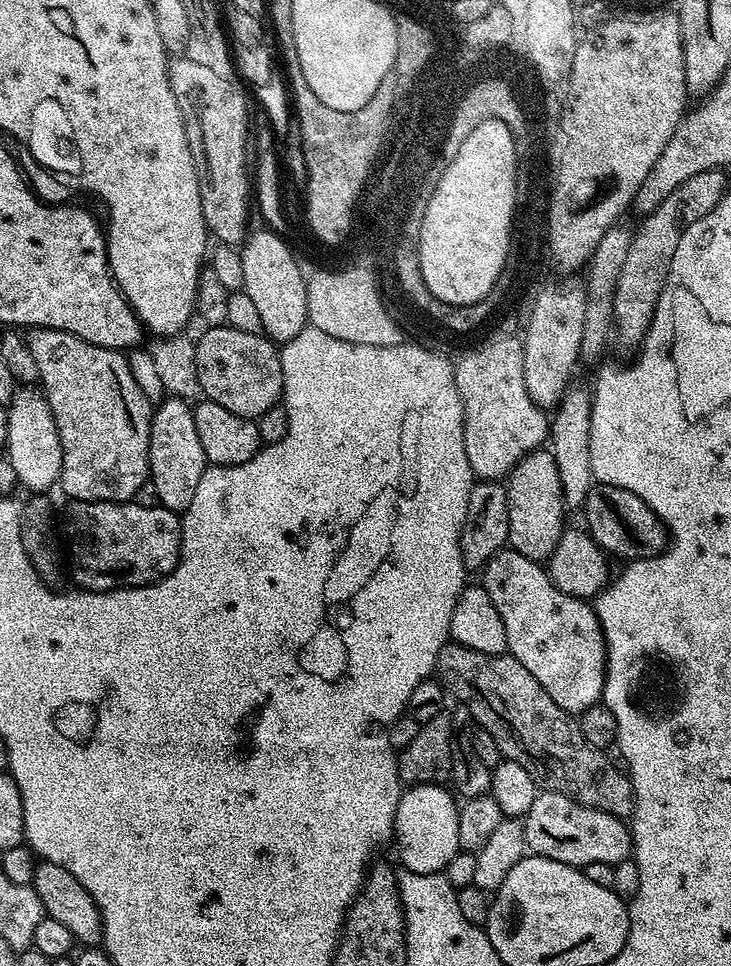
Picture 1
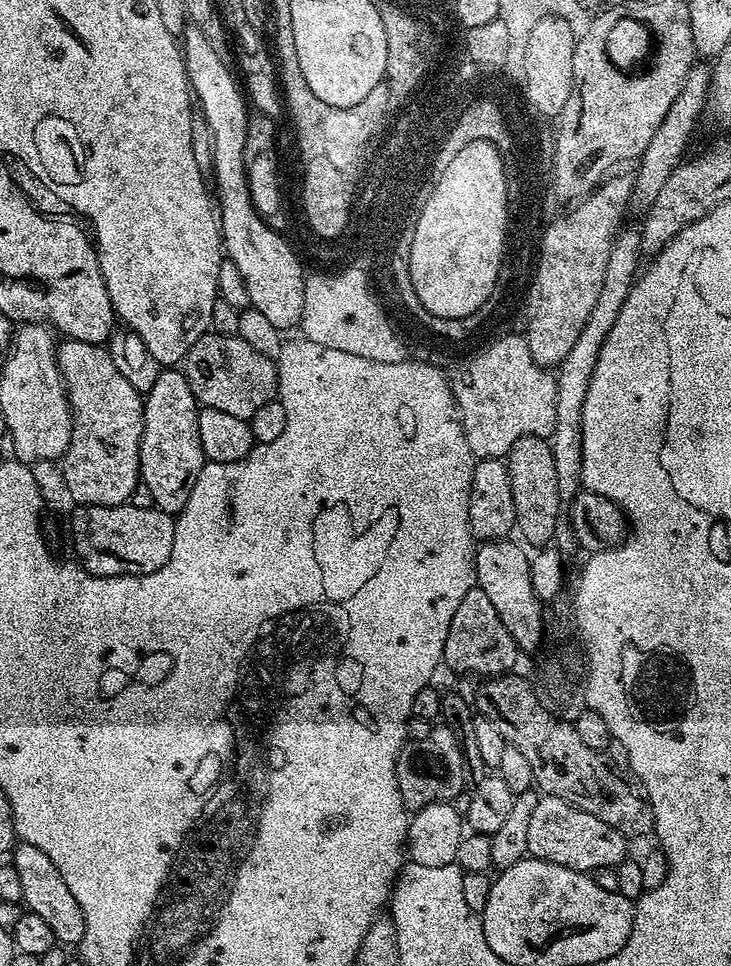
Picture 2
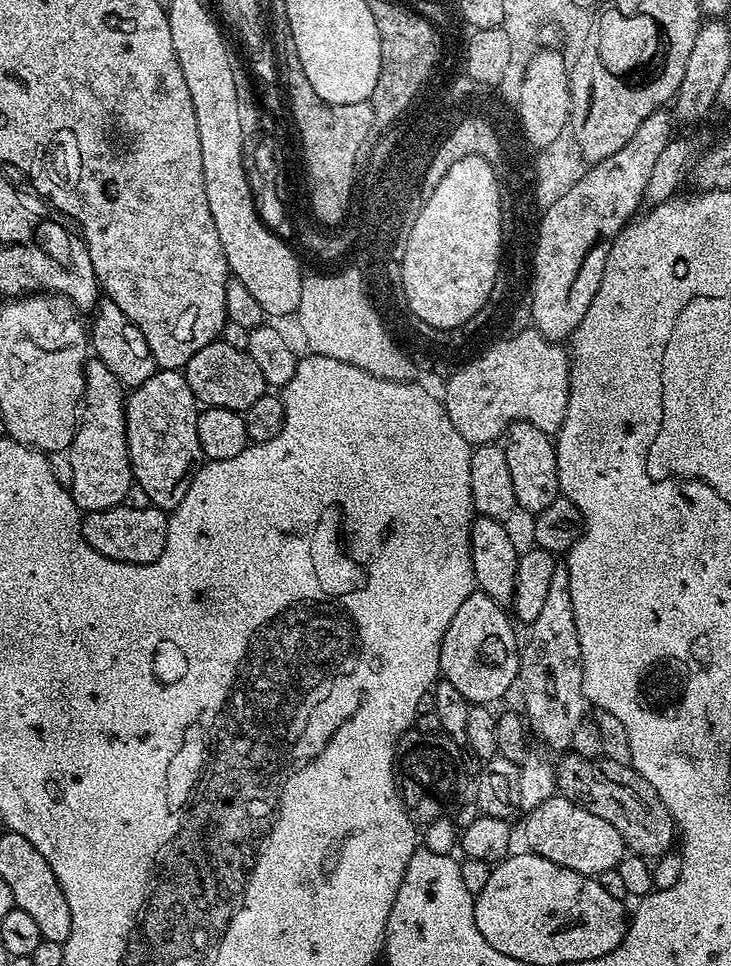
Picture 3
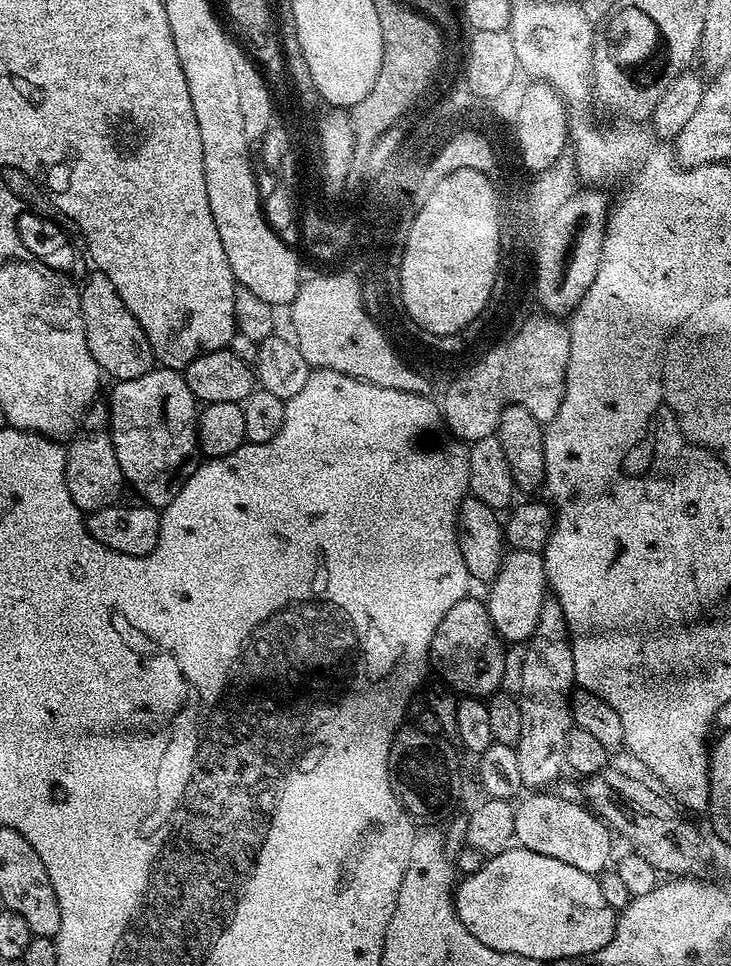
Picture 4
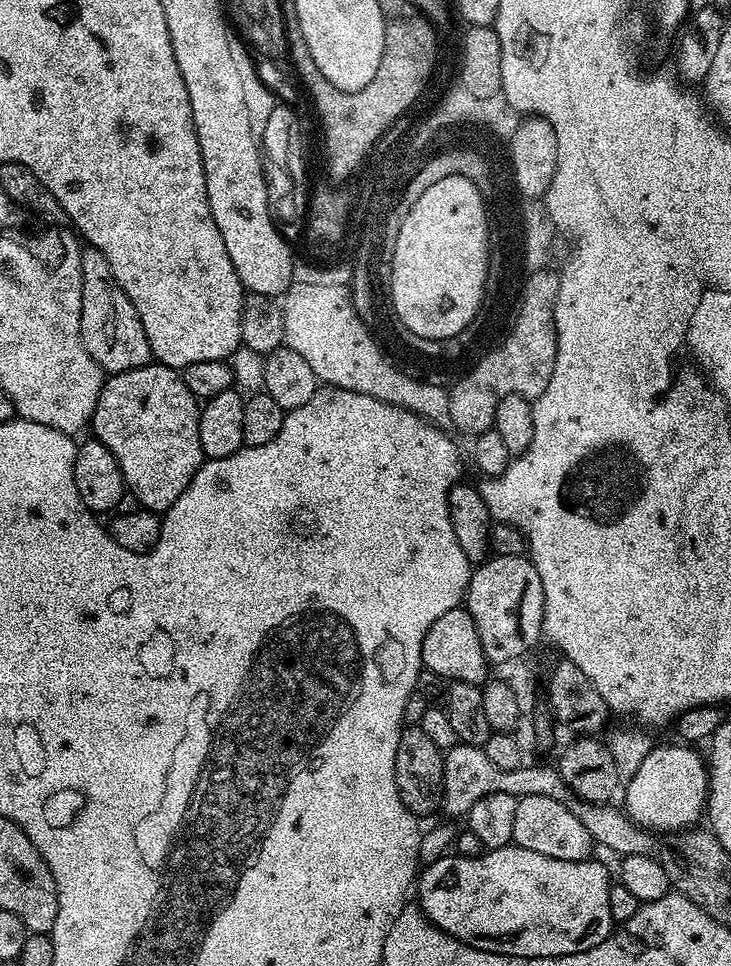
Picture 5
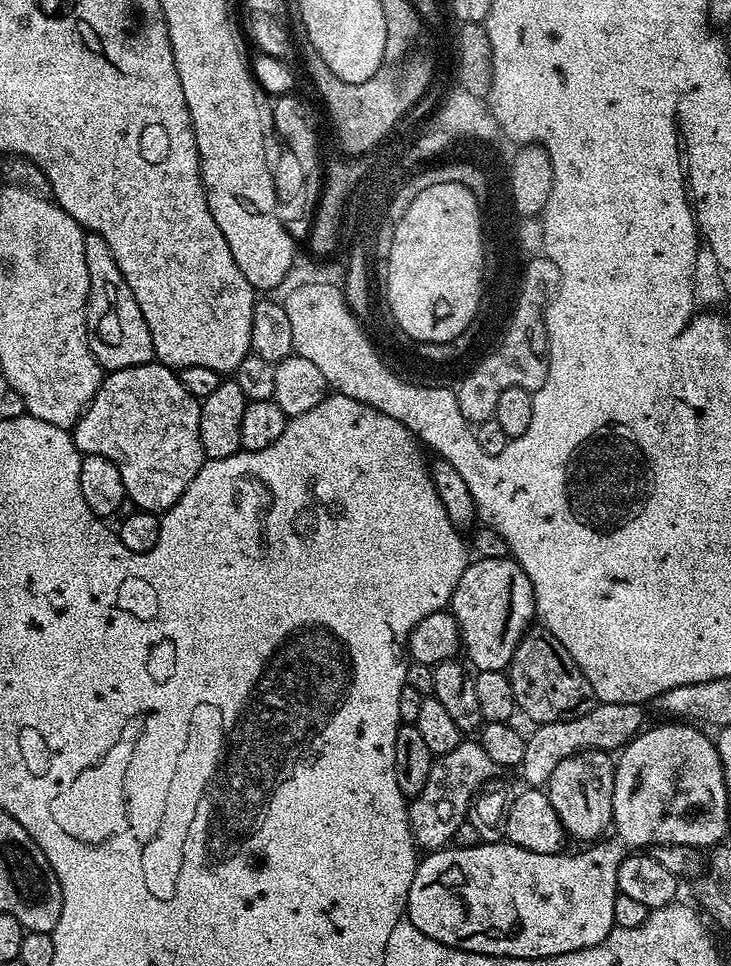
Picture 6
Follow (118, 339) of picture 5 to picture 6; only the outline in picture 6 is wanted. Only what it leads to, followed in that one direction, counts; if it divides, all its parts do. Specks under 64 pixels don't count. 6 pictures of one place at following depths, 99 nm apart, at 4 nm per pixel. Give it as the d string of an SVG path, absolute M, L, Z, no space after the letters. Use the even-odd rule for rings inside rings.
M88 232L84 245L86 274L90 274L88 345L94 358L101 369L108 372L153 363L150 326L146 326L146 318L142 318L142 310L138 306L138 298L134 298L134 290L130 290L126 278L122 278L122 270L118 270L118 262L114 262L114 254L110 254L110 245L106 243L106 238Z

